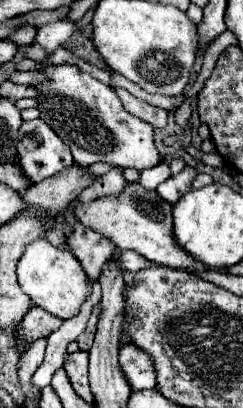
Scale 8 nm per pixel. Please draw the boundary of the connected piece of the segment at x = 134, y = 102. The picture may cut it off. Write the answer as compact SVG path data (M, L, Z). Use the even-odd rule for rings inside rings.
M116 88L116 94L118 94L118 98L120 98L122 104L124 104L124 108L126 108L130 114L142 118L144 122L152 124L154 128L164 128L164 126L166 126L166 122L168 122L168 112L166 112L166 110L156 108L156 106L150 106L150 104L142 102L142 100L134 98L130 92L126 92L126 90L122 90L122 88Z

